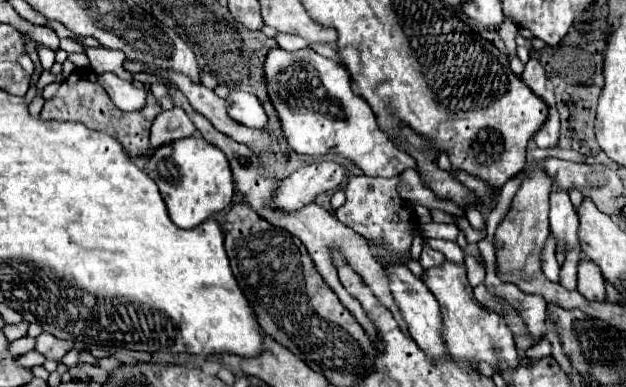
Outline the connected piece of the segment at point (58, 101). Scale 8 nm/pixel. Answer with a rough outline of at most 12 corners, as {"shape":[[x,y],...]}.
{"shape":[[91,69],[75,71],[45,101],[41,119],[105,131],[127,155],[149,153],[161,107],[113,105]]}

